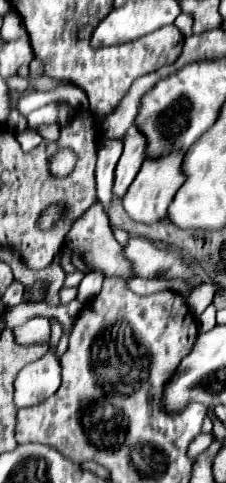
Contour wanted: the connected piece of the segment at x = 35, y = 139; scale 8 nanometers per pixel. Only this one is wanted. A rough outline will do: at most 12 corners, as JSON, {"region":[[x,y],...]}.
{"region":[[31,130],[16,138],[25,151],[42,142],[42,137]]}

